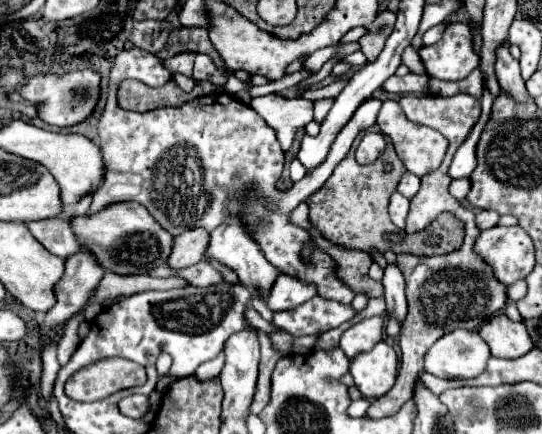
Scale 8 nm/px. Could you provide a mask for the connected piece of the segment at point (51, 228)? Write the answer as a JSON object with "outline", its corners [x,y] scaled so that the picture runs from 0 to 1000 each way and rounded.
{"outline":[[[87,502],[72,512],[46,512],[54,535],[101,590],[127,594],[131,581],[142,581],[142,548],[131,530],[131,516],[120,502]]]}

